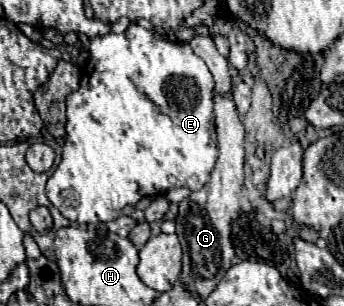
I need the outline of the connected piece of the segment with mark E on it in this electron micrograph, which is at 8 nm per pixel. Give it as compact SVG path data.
M130 24L128 30L122 32L122 34L110 32L106 36L94 38L90 42L88 52L90 52L90 58L82 66L80 86L78 86L78 90L74 90L66 98L66 118L68 118L66 120L66 142L64 142L64 148L62 148L62 160L60 160L58 168L54 170L54 174L48 178L48 184L46 184L48 200L70 222L98 224L98 222L116 220L124 214L132 214L136 202L144 196L160 196L162 192L166 192L170 188L180 188L180 186L186 186L190 190L200 190L210 180L210 172L212 172L212 168L216 164L216 158L218 158L216 126L214 114L212 114L212 108L214 108L214 78L212 78L208 66L204 64L204 60L194 54L189 43L166 42L166 40L158 38L156 34L152 34L150 30L146 30L138 24Z

